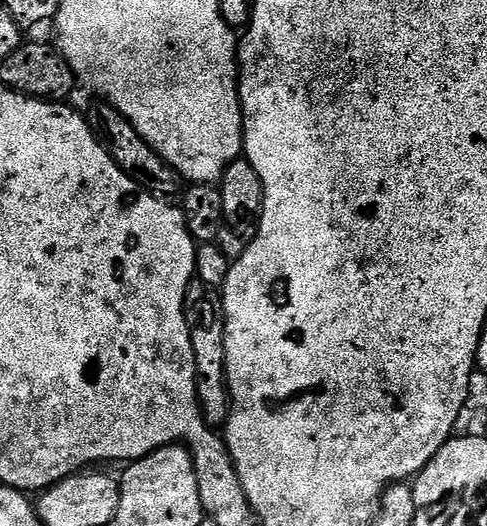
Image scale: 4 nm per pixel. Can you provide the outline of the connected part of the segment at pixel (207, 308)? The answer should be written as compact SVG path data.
M200 280L190 282L186 292L186 322L192 335L192 355L196 355L198 376L198 402L202 417L211 427L225 426L230 417L230 386L226 383L226 312L222 306L222 294Z

